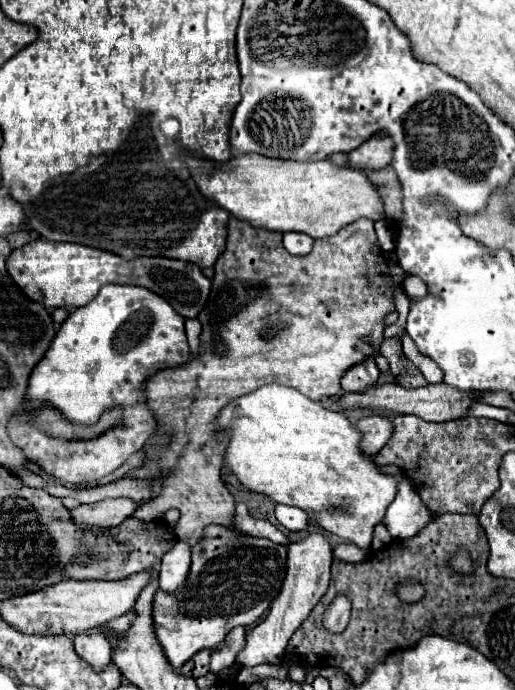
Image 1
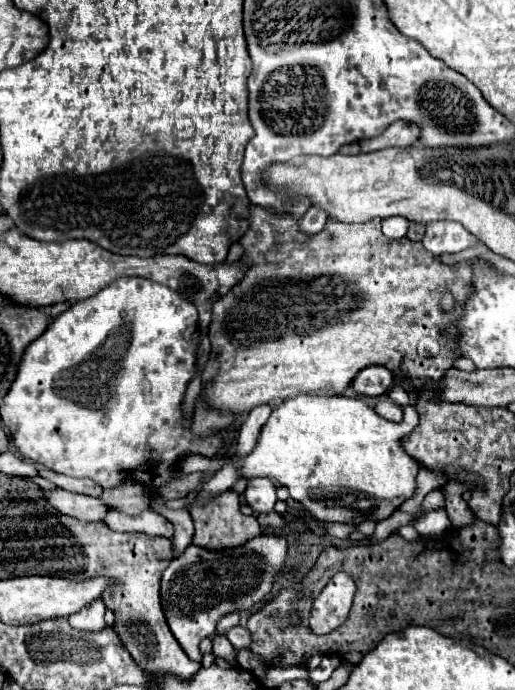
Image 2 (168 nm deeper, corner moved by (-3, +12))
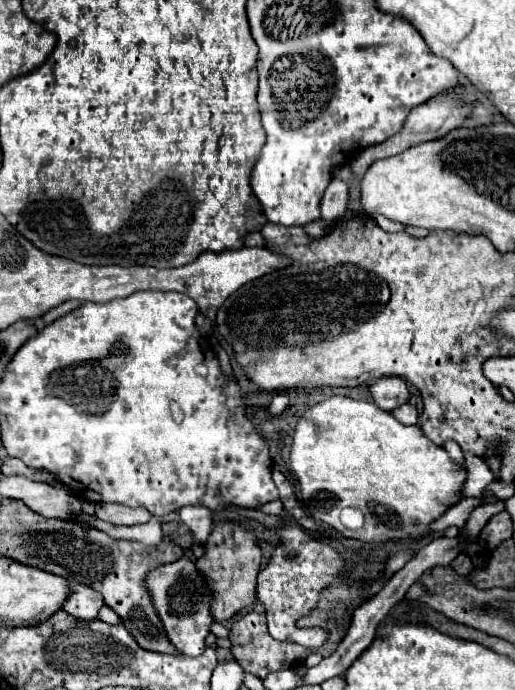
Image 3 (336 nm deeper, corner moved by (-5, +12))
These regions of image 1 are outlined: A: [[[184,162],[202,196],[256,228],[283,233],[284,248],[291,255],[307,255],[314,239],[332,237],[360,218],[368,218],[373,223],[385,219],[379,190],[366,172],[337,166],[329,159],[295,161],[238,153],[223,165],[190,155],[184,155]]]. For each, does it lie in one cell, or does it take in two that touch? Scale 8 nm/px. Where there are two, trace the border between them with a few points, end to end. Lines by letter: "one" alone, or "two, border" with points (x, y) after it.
A: two, border (283, 233), (285, 231), (298, 231), (308, 234), (313, 239)

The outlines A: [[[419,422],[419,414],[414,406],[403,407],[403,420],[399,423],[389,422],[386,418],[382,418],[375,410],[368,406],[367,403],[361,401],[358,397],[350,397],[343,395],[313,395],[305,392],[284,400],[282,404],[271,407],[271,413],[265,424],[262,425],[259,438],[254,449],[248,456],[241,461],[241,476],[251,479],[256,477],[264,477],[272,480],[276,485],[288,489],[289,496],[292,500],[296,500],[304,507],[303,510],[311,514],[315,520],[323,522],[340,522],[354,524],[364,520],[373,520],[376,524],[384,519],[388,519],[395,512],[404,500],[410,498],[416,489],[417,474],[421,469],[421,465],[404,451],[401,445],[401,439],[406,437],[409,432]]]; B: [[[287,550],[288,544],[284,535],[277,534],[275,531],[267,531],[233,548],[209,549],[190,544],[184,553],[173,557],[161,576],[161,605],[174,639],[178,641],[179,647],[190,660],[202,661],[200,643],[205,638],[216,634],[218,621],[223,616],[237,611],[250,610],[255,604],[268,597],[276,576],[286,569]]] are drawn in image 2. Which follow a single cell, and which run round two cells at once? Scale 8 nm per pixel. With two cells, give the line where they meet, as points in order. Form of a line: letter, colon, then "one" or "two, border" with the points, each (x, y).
A: one
B: one

